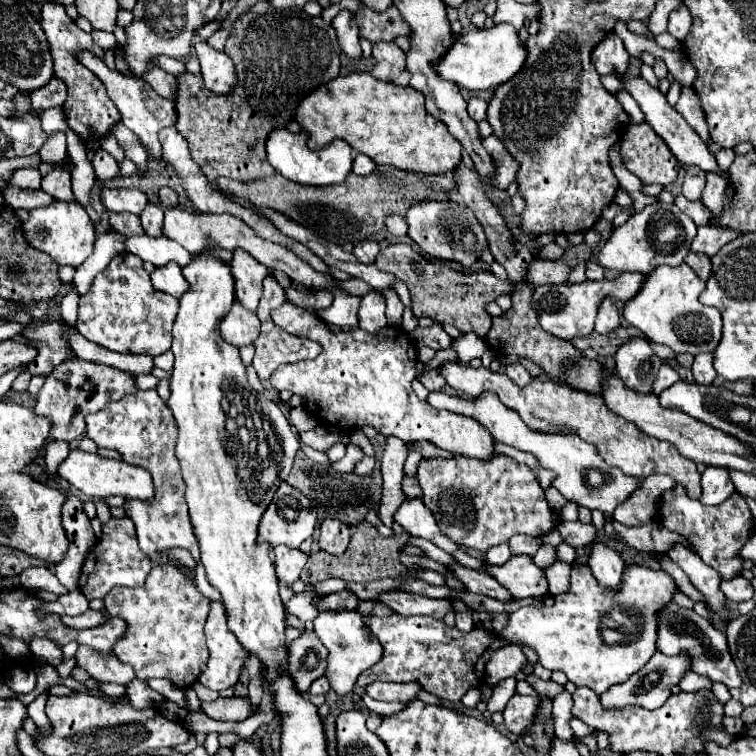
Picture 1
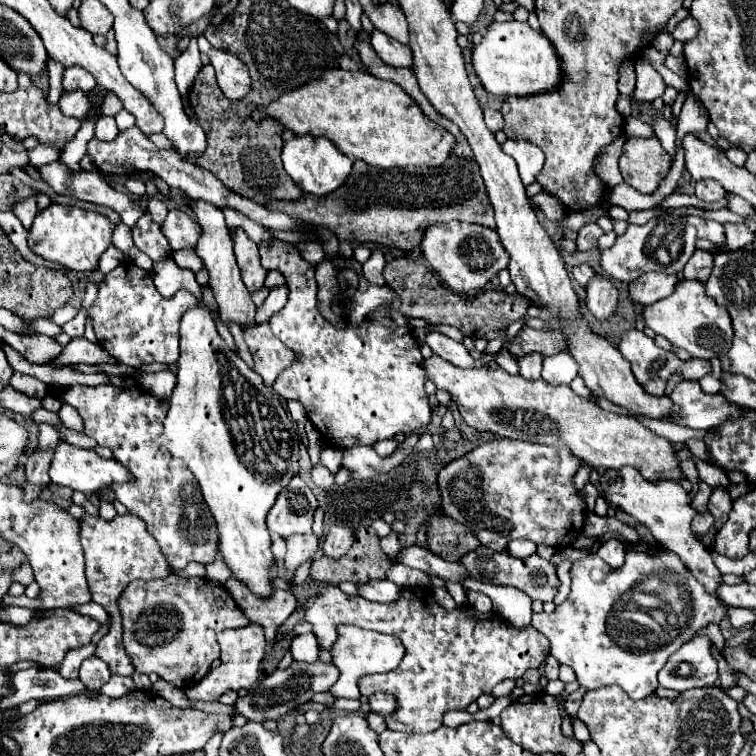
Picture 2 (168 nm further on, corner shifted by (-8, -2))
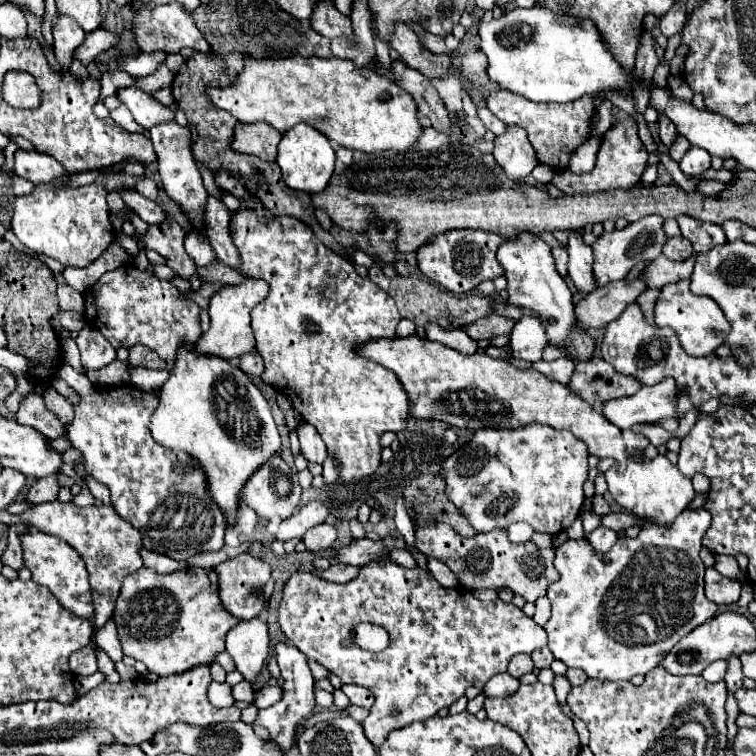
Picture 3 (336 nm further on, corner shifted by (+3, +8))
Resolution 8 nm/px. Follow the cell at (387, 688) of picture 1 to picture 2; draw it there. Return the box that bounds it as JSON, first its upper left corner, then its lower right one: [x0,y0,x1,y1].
[370,693,396,715]

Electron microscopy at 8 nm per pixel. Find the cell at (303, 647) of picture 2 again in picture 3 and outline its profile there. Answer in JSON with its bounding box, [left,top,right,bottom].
[255,643,315,751]

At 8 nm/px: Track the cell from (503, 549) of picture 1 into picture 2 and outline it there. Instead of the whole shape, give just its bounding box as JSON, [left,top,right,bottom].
[508,539,536,557]

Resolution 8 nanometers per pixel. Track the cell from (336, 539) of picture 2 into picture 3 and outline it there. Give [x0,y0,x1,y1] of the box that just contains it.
[303,523,337,553]

